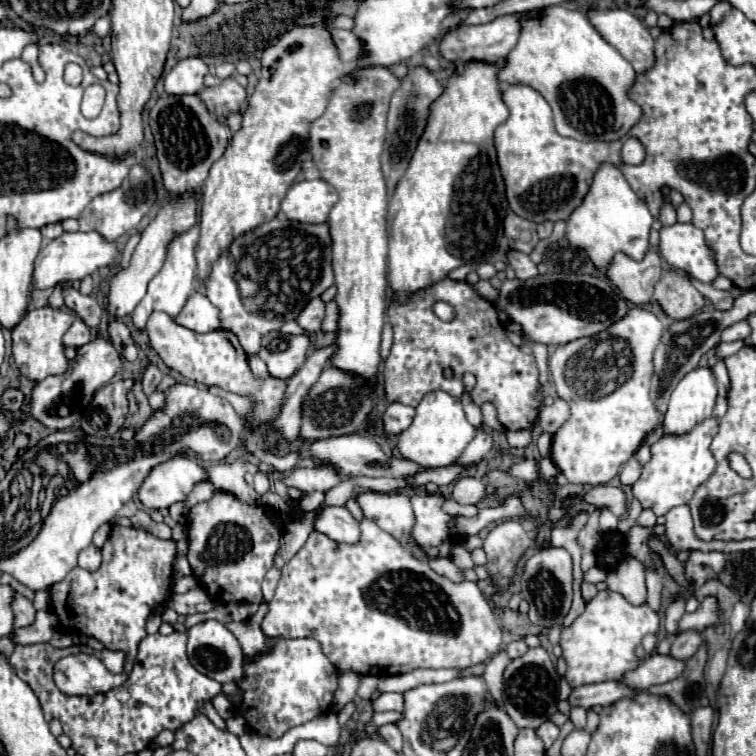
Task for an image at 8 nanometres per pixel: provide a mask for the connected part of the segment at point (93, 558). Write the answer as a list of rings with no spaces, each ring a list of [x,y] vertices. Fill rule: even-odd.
[[[90,545],[90,547],[86,547],[78,553],[78,567],[82,567],[82,569],[94,571],[94,569],[100,567],[100,561],[102,561],[100,549],[94,547],[94,545]]]

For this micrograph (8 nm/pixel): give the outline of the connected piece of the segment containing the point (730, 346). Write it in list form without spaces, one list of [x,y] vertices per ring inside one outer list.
[[[734,341],[734,343],[720,343],[718,347],[716,347],[716,355],[720,357],[720,359],[724,359],[724,357],[728,357],[728,355],[732,355],[732,353],[736,353],[738,349],[742,349],[744,347],[744,341]]]

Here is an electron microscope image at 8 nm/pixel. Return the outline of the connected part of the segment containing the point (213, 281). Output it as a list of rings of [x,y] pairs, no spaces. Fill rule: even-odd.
[[[272,219],[236,237],[232,247],[234,257],[230,249],[212,263],[210,275],[204,281],[204,295],[220,309],[222,327],[238,337],[246,355],[254,355],[266,333],[276,331],[284,321],[296,319],[310,299],[320,297],[334,283],[330,265],[332,241],[328,223],[304,225],[302,237],[302,223]],[[242,281],[254,281],[254,287],[242,285]],[[240,289],[246,291],[244,299]]]

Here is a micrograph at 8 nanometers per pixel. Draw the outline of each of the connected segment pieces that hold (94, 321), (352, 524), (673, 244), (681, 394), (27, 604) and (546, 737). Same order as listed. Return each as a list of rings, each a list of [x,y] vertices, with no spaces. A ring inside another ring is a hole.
[[[64,289],[64,305],[70,311],[76,311],[76,317],[80,317],[90,329],[100,325],[102,319],[102,307],[96,301],[96,297],[88,297],[88,295],[80,295],[80,291],[76,289]]]
[[[334,505],[322,507],[318,511],[314,529],[342,543],[356,543],[360,537],[360,527],[350,515],[350,511],[344,507],[334,507]]]
[[[692,223],[662,227],[658,249],[670,267],[682,269],[702,283],[712,283],[718,277],[718,269],[710,249],[706,247],[704,233]]]
[[[696,367],[674,389],[664,417],[666,433],[688,433],[696,423],[712,417],[716,403],[716,377],[710,367]]]
[[[16,593],[14,595],[14,601],[12,601],[12,611],[14,611],[14,625],[16,627],[24,627],[24,625],[30,625],[34,621],[34,607],[32,607],[32,601],[28,597],[24,597],[22,593]]]
[[[544,721],[544,725],[540,725],[538,729],[536,729],[536,735],[542,739],[542,743],[544,743],[544,747],[548,749],[556,739],[558,739],[558,735],[560,735],[560,729],[554,725],[554,723],[550,723],[550,721]]]

